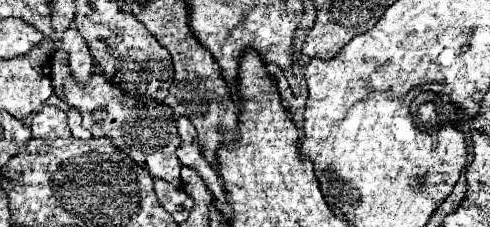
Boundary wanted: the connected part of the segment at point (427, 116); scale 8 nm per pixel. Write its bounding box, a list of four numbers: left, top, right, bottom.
[419,103,435,125]

